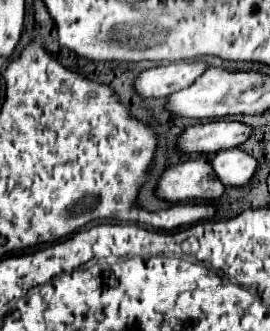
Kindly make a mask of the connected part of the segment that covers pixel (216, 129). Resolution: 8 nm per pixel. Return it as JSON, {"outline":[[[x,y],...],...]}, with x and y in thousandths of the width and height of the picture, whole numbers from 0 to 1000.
{"outline":[[[778,366],[689,384],[659,426],[652,450],[681,468],[711,462],[807,462],[830,450],[867,450],[926,414],[926,384],[881,366]]]}

